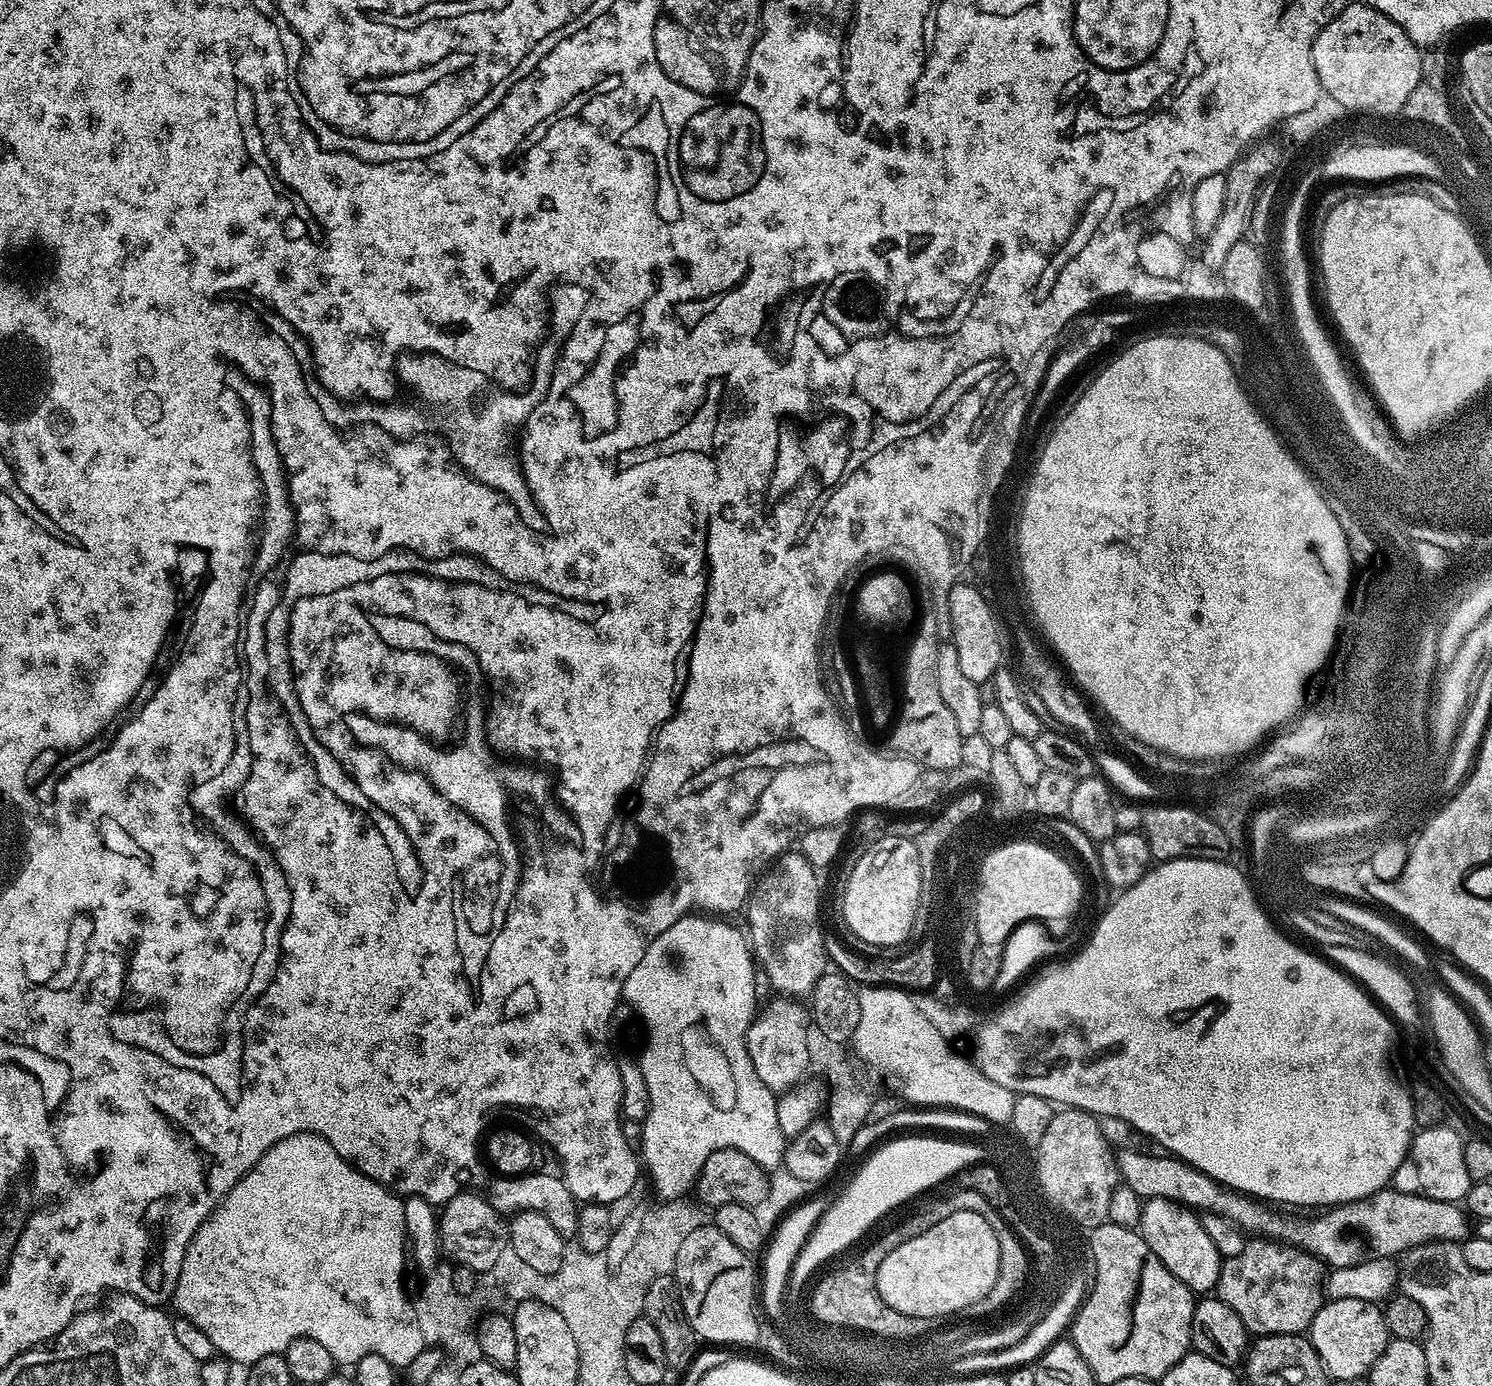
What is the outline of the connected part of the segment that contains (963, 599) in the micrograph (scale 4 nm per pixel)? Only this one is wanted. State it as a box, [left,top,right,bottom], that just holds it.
[946,582,1000,686]

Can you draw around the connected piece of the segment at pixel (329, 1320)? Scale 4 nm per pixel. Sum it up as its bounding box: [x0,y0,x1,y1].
[172,1132,426,1370]

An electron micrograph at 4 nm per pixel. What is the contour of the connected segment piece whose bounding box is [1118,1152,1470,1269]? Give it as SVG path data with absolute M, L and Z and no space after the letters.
M1144 1152L1119 1153L1118 1167L1122 1183L1130 1186L1130 1190L1134 1190L1134 1194L1144 1200L1166 1198L1193 1210L1230 1218L1230 1222L1238 1222L1238 1226L1246 1234L1283 1237L1287 1243L1306 1249L1333 1269L1354 1266L1373 1258L1396 1258L1396 1255L1399 1257L1407 1254L1423 1244L1433 1244L1435 1240L1460 1244L1470 1235L1470 1217L1459 1203L1438 1202L1434 1198L1399 1192L1391 1186L1349 1204L1329 1207L1321 1211L1324 1213L1317 1220L1306 1224L1299 1224L1296 1220L1288 1220L1284 1224L1283 1218L1267 1212L1263 1203L1223 1187L1216 1180L1211 1180L1205 1172L1189 1166L1185 1160L1178 1160L1170 1154L1159 1155L1147 1156Z

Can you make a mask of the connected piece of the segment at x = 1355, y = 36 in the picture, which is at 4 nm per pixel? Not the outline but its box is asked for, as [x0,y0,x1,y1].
[1312,2,1422,112]

